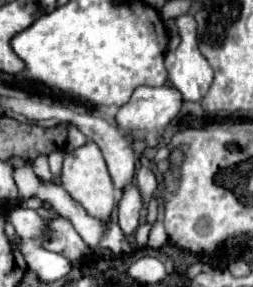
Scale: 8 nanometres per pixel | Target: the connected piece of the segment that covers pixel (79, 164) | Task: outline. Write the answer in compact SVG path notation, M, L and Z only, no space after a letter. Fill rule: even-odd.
M91 140L85 142L81 148L75 148L73 152L65 152L63 160L63 172L61 172L61 186L71 194L73 200L77 200L91 216L99 220L109 220L113 204L115 204L115 188L111 182L111 176L107 172L107 164L101 156L101 150Z

